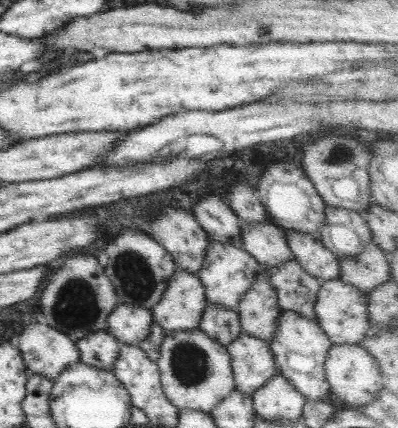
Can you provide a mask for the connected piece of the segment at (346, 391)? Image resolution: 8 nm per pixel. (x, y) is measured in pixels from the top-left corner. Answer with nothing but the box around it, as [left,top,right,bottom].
[324,344,382,410]

